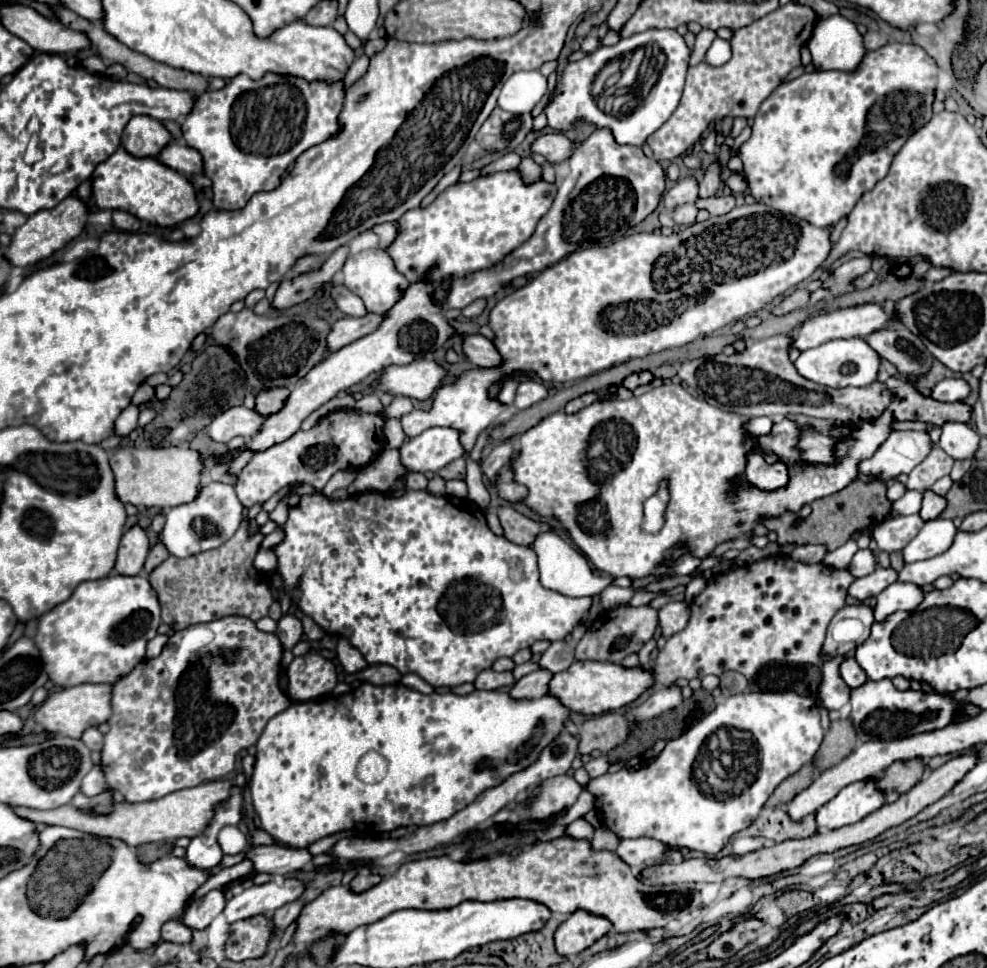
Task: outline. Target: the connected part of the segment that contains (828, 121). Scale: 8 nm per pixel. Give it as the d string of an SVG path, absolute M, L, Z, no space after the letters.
M887 43L875 51L867 51L865 57L861 59L859 67L851 73L845 71L811 71L811 73L803 73L797 79L791 79L787 83L781 83L759 107L755 121L753 121L753 133L749 137L749 141L745 141L739 147L739 157L743 161L743 177L749 185L751 195L755 197L757 203L769 205L777 211L789 213L789 215L797 215L799 219L805 219L807 223L821 227L821 229L829 229L833 227L841 217L847 217L851 213L851 209L855 207L855 203L861 199L863 193L871 191L875 187L877 181L881 181L887 171L889 165L895 157L895 153L905 145L905 141L923 125L929 123L931 115L933 115L933 101L935 101L935 85L937 85L937 63L933 57L929 57L925 53L923 47L919 45L903 45L903 43Z

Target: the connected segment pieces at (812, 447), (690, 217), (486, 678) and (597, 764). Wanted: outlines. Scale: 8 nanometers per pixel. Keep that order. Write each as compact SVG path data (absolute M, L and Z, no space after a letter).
M803 429L801 441L799 441L801 457L815 463L815 465L817 463L831 463L833 443L835 443L835 439L831 439L829 435L819 435L819 433L813 433L809 429Z
M689 203L689 205L683 205L683 207L677 207L673 213L671 213L671 217L673 217L673 221L677 223L677 225L693 225L695 223L695 217L697 217L697 207L693 205L693 203Z
M487 669L487 671L481 671L475 679L477 689L501 689L501 687L511 687L513 683L515 683L515 677L511 671L495 673L495 671Z
M601 755L601 757L597 757L597 759L591 759L591 761L585 763L583 767L589 771L589 777L599 777L599 775L607 773L607 769L609 769L609 759L607 759L607 755Z

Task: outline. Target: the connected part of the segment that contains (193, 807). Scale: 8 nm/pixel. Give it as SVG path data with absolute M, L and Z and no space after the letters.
M209 781L201 783L191 789L181 789L171 795L165 795L155 801L145 803L119 803L115 807L115 815L103 815L103 819L95 815L83 815L83 811L75 811L71 805L57 807L55 811L35 811L27 807L15 807L17 815L23 815L25 819L31 819L35 823L47 823L47 825L65 825L75 827L79 831L87 831L97 837L113 837L123 839L131 847L139 847L143 843L157 843L157 841L171 841L177 837L197 837L205 831L205 827L211 823L215 815L215 807L229 799L229 791L233 789L233 781Z

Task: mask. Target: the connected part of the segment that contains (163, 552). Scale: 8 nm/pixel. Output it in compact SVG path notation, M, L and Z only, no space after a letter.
M157 543L155 547L151 547L151 551L149 551L149 555L147 555L147 561L145 561L143 571L149 575L149 573L151 573L155 567L159 567L167 557L169 557L167 549L165 549L161 543Z

